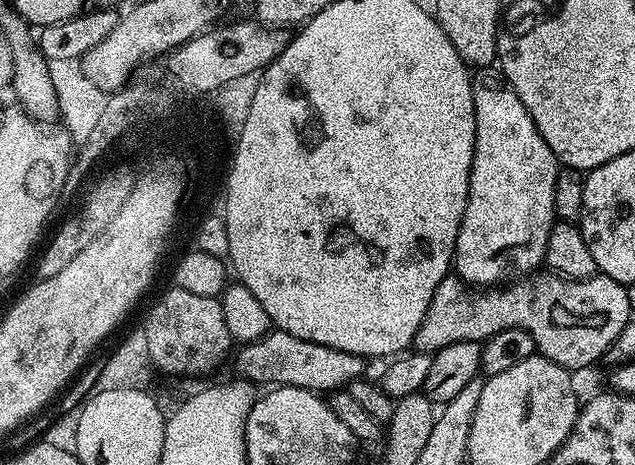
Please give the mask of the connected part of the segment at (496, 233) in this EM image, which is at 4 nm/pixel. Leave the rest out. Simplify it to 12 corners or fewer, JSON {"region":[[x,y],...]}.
{"region":[[496,66],[472,72],[456,278],[544,264],[559,164]]}

